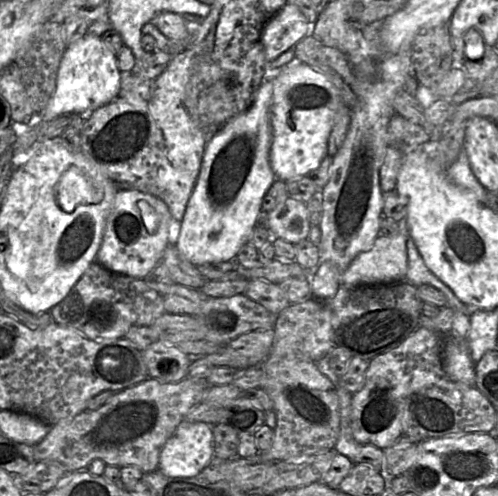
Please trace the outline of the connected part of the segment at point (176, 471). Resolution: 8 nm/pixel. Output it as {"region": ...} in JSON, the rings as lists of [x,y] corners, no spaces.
{"region":[[[183,419],[160,452],[157,470],[170,478],[191,478],[213,459],[212,425]]]}

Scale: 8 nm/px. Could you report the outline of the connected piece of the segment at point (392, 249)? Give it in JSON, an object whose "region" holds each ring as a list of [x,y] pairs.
{"region":[[[400,220],[398,222],[399,224],[399,232],[394,235],[394,236],[378,236],[371,248],[365,252],[361,252],[358,254],[352,262],[349,264],[349,266],[342,271],[342,274],[340,275],[340,285],[391,285],[391,284],[396,284],[402,281],[405,281],[406,273],[407,273],[407,268],[408,268],[408,254],[407,254],[407,241],[410,238],[408,229],[405,223],[405,220]]]}

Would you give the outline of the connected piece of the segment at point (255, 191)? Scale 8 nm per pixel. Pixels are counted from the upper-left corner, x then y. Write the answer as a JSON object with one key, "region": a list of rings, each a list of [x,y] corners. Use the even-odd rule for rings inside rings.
{"region":[[[273,77],[263,80],[251,106],[234,119],[229,120],[206,145],[200,172],[180,222],[180,231],[174,244],[184,259],[195,266],[206,263],[232,261],[242,246],[249,242],[261,209],[262,200],[275,182],[276,176],[270,165],[272,129],[270,109],[273,97]]]}

